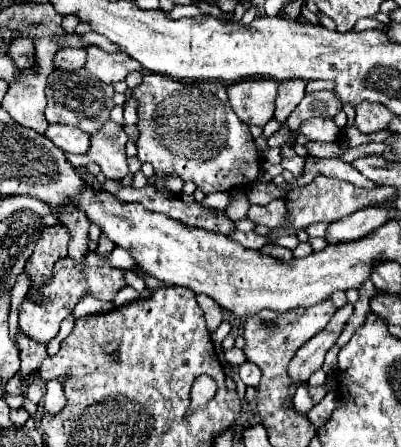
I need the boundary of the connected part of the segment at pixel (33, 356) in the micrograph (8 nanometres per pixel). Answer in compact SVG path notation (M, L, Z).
M17 331L17 345L21 351L21 373L37 375L41 361L47 357L47 345L25 337L25 333Z

